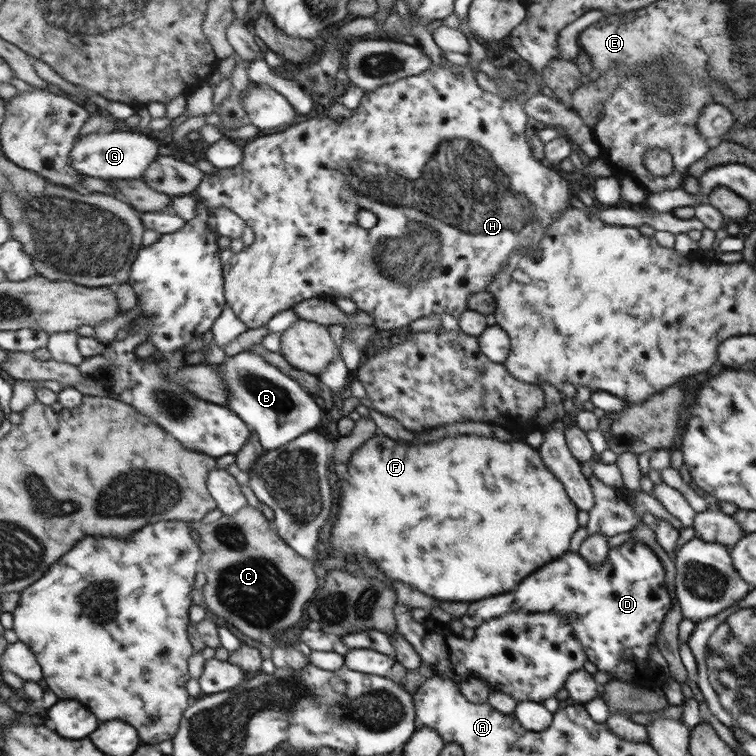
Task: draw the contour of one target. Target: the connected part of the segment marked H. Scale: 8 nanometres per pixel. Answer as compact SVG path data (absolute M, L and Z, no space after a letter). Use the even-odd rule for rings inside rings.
M410 10L410 15L411 15L411 25L412 25L412 33L411 33L411 36L410 36L410 37L409 37L409 39L410 39L410 40L412 40L412 41L415 41L415 43L416 43L416 44L417 44L417 45L418 45L418 46L420 46L420 48L421 48L421 49L422 49L422 50L423 50L423 51L424 51L424 54L426 54L426 56L427 56L427 57L430 57L430 60L431 60L431 66L430 66L430 68L428 68L428 71L426 71L426 73L421 73L421 74L418 74L418 75L416 75L416 76L412 76L412 77L407 77L407 78L404 78L404 79L400 79L400 80L397 80L397 81L396 81L396 82L393 82L393 83L392 83L392 84L390 84L390 85L384 85L384 86L381 86L381 87L380 87L380 88L375 88L375 89L374 89L374 90L371 90L371 91L365 91L365 93L364 93L364 96L363 96L363 97L362 97L362 100L361 100L361 101L360 101L360 104L359 104L359 105L358 105L358 108L355 108L355 109L354 109L354 110L353 110L353 112L354 112L354 113L353 113L353 114L352 114L352 115L351 115L351 116L350 116L350 117L348 117L348 118L347 118L347 117L344 117L344 119L343 119L343 120L342 120L342 121L341 121L341 122L340 122L340 123L336 123L336 121L334 121L334 119L333 119L333 118L330 118L330 117L328 117L328 116L327 116L327 117L323 117L323 118L319 118L319 117L312 117L312 118L309 118L309 119L307 119L307 120L306 120L306 121L303 121L303 122L300 122L300 123L298 123L298 124L296 124L296 125L295 125L295 124L292 124L292 125L291 125L291 126L289 126L289 128L286 128L286 129L285 129L285 130L283 130L283 131L281 131L281 132L277 132L277 133L273 133L273 134L268 134L268 135L263 135L263 136L261 136L261 137L257 137L257 136L256 136L256 137L255 137L255 138L253 138L253 139L250 139L250 140L248 140L248 141L247 141L247 142L244 142L244 143L243 143L243 144L244 144L244 162L243 162L243 163L242 163L242 164L240 164L240 166L236 166L236 167L234 167L234 168L228 168L228 169L219 169L219 172L218 172L218 175L214 175L214 174L212 174L212 173L211 173L211 174L207 174L207 175L206 175L206 176L205 176L205 180L204 180L204 181L203 181L203 183L202 183L202 184L201 184L201 187L200 187L200 188L198 188L198 190L195 190L195 191L194 191L194 192L193 192L193 193L192 193L192 194L188 194L188 195L186 195L186 196L180 196L180 197L174 197L174 204L173 204L173 205L172 205L172 206L170 206L170 208L169 208L169 209L168 209L168 212L172 212L172 213L176 213L176 214L177 214L177 215L178 215L178 216L179 216L179 217L182 217L182 218L183 218L183 219L186 219L186 220L187 220L187 222L190 222L190 221L191 221L191 220L194 220L194 218L196 218L196 217L197 217L197 216L198 216L198 211L197 211L197 208L198 208L198 207L199 207L199 204L200 204L200 203L206 203L206 204L207 204L207 205L208 205L208 206L209 206L209 211L210 211L210 212L211 212L211 214L212 214L212 216L215 216L215 214L216 214L216 213L217 213L217 210L218 210L218 209L219 209L219 208L220 208L220 207L230 207L230 208L231 208L231 209L232 209L232 210L235 210L235 211L236 211L236 212L237 212L237 213L238 213L238 214L239 214L239 215L240 215L240 216L241 216L241 217L242 217L242 218L244 218L244 222L245 222L245 224L246 224L246 225L248 225L248 226L250 226L250 228L252 228L252 230L253 230L253 232L254 232L254 242L253 242L253 243L252 243L252 244L250 244L250 246L245 246L245 247L244 247L244 250L243 250L243 251L242 251L242 252L241 252L241 253L234 253L234 254L233 254L233 256L232 256L232 257L231 257L231 259L230 259L230 261L229 261L229 262L228 262L228 263L226 263L226 265L225 265L225 272L226 272L226 276L225 276L225 282L226 282L226 284L225 284L225 286L226 286L226 290L227 290L227 302L228 302L228 303L229 303L229 307L231 307L231 308L232 308L232 309L233 309L233 310L234 310L234 311L235 311L235 312L236 312L236 315L238 315L238 316L239 316L239 317L240 317L240 318L241 318L241 319L242 319L242 320L243 320L243 321L244 321L244 322L245 322L245 325L246 325L246 326L248 326L248 329L258 329L258 328L260 328L260 327L261 327L261 326L266 326L266 323L267 323L267 322L268 322L268 321L269 321L269 320L270 320L270 319L271 319L271 318L272 318L272 317L273 317L273 316L274 316L274 315L276 315L276 314L278 314L278 312L283 312L283 311L284 311L284 310L289 310L289 309L291 309L291 308L293 308L293 307L294 307L294 306L295 306L295 305L299 305L299 303L300 303L300 302L303 302L303 301L308 301L308 299L310 299L310 298L315 298L315 297L316 297L316 298L321 298L321 296L323 296L323 297L326 297L326 296L331 296L331 297L334 297L334 295L336 295L336 297L337 297L337 296L338 296L338 297L342 297L342 298L348 298L348 299L350 299L350 300L352 300L352 301L354 301L354 303L356 303L356 306L357 306L357 307L358 307L358 309L359 309L359 310L360 310L360 311L362 311L362 312L368 312L368 314L370 314L370 315L372 315L372 316L373 316L373 317L374 317L374 320L375 320L375 326L376 326L376 327L377 327L377 328L378 328L378 330L391 330L391 329L397 329L397 328L399 328L399 329L400 329L400 328L402 328L402 327L403 327L403 326L406 326L406 325L409 325L409 324L410 324L410 323L411 323L411 322L412 322L412 321L414 321L414 320L416 320L416 319L417 319L417 318L422 318L422 317L423 317L423 316L428 316L428 315L431 315L431 314L437 314L437 315L441 315L441 314L443 314L443 313L446 313L446 314L450 314L450 315L452 315L452 316L454 316L454 317L455 317L455 318L457 318L457 319L458 319L458 318L459 318L459 316L460 316L460 314L463 314L463 313L464 313L464 310L467 310L467 302L468 302L468 298L470 298L470 297L472 297L472 296L473 296L473 295L474 295L474 294L477 294L477 293L480 293L480 292L483 292L483 290L488 290L488 284L490 284L490 282L492 282L492 280L494 280L494 278L496 278L496 274L500 274L500 270L502 270L502 268L504 268L504 266L506 266L506 263L507 263L507 258L508 258L508 257L511 257L511 254L512 254L512 253L513 253L513 252L516 252L516 251L522 251L522 252L523 252L523 253L524 253L524 252L526 252L526 254L530 254L530 253L533 253L533 252L534 252L534 251L537 251L537 248L538 248L538 241L540 241L540 240L542 240L542 238L543 238L543 234L544 234L544 233L546 233L546 230L547 230L547 228L548 228L548 226L550 226L550 225L551 225L551 224L552 224L552 223L553 223L553 222L554 222L554 221L555 221L555 218L556 218L556 217L558 217L558 216L559 216L559 214L560 214L560 213L562 213L562 212L563 212L563 211L565 211L565 210L566 210L566 209L569 209L569 208L570 208L570 207L574 207L574 206L570 206L570 202L572 202L572 198L574 198L574 194L572 194L572 188L570 188L570 184L568 184L568 182L566 182L566 180L564 180L564 178L562 178L562 176L560 176L560 174L558 174L558 172L554 172L554 169L552 169L552 170L550 170L550 168L546 168L546 166L544 166L544 164L540 164L540 162L538 162L538 159L537 159L537 158L536 158L536 157L535 157L535 155L534 155L534 154L530 154L530 147L531 147L531 146L528 146L528 140L526 140L526 134L524 134L524 130L526 130L526 124L528 124L528 118L529 118L529 116L526 116L526 110L525 110L525 100L526 100L526 99L527 99L527 98L531 98L531 96L534 96L534 95L538 95L538 94L539 94L539 93L540 93L540 92L543 92L543 91L545 91L545 90L546 90L546 88L545 88L545 85L544 85L544 83L542 83L542 81L543 81L543 77L542 77L542 71L534 71L534 70L530 70L530 71L529 71L529 72L528 72L528 73L527 73L527 74L526 74L526 75L525 75L525 77L523 77L523 78L521 78L521 79L520 79L520 81L521 81L521 87L522 87L522 89L520 89L520 94L519 94L519 95L516 95L516 96L515 96L515 97L512 97L512 98L509 98L509 99L504 99L504 100L502 100L502 98L500 98L500 96L496 96L496 93L492 93L492 92L490 92L490 91L488 91L488 92L486 92L486 90L484 90L484 89L483 89L483 88L480 88L480 86L476 86L476 80L474 80L474 76L472 76L472 72L470 72L470 70L472 70L472 69L471 69L471 66L470 66L470 63L468 63L468 65L464 65L464 66L460 66L460 65L456 65L456 64L453 64L453 65L452 65L452 66L450 66L450 68L449 68L449 66L445 66L445 65L441 65L441 63L442 63L442 60L441 60L441 55L442 55L442 49L441 49L441 48L440 48L440 47L439 47L439 45L438 45L438 44L437 44L437 43L436 43L436 42L435 42L435 39L434 39L434 34L433 34L433 33L432 33L432 30L431 30L431 28L430 28L430 27L428 27L428 26L426 26L426 25L424 25L424 24L419 24L419 22L417 22L417 18L415 18L415 16L413 16L413 12L411 12L411 10ZM360 210L370 210L370 211L372 211L372 212L374 212L374 214L376 214L376 216L377 216L377 219L378 219L378 221L377 221L377 223L376 223L376 225L375 225L375 226L374 226L374 227L372 227L372 228L370 228L370 229L364 229L364 226L360 226Z

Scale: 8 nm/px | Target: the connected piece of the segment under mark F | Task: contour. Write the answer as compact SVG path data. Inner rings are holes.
M378 432L351 454L347 465L349 482L354 487L348 489L341 481L340 511L336 516L338 519L334 524L335 527L332 527L333 538L330 543L337 551L351 554L359 560L368 556L376 561L378 568L390 579L405 582L414 590L420 590L437 601L448 602L472 602L472 600L482 600L508 593L508 590L514 590L514 586L518 586L528 574L536 572L544 565L563 557L564 552L568 552L572 534L581 527L576 522L578 510L567 495L564 485L543 463L538 449L528 445L525 440L516 441L506 438L506 442L502 440L498 442L492 438L478 438L478 436L456 436L456 438L446 438L440 442L432 441L432 444L420 443L414 439L413 443L394 440Z

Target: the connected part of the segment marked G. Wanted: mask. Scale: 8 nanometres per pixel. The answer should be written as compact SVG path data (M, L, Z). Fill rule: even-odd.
M118 130L111 133L94 133L78 140L73 151L73 167L94 178L142 179L151 164L160 157L160 142L149 133Z

